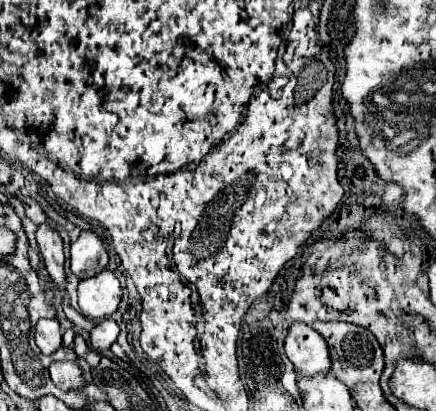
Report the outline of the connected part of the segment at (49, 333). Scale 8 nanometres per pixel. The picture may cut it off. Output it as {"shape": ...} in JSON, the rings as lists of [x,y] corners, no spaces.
{"shape":[[[39,319],[35,327],[35,343],[43,355],[51,355],[61,347],[61,327],[57,319]]]}

